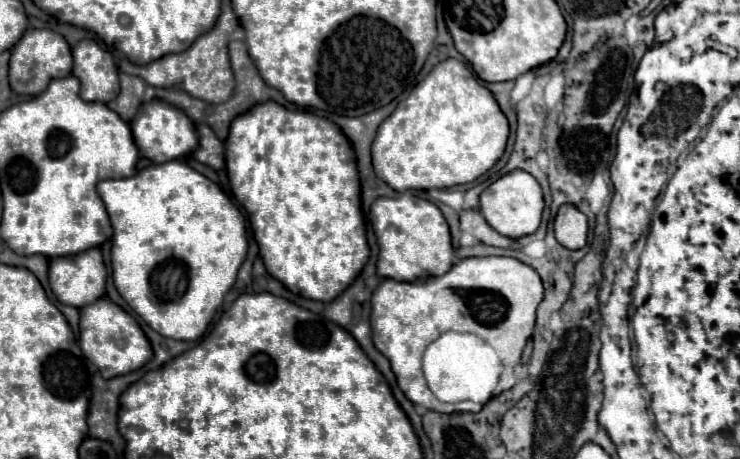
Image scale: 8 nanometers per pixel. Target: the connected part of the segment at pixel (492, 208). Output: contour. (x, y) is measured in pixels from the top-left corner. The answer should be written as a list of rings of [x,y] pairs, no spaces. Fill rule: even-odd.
[[[509,172],[493,182],[487,190],[483,190],[479,210],[487,224],[507,238],[523,238],[533,234],[539,228],[543,214],[543,194],[539,182],[533,176],[527,176],[527,172]]]

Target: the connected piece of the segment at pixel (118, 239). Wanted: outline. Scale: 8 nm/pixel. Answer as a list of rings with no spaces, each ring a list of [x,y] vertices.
[[[179,160],[153,164],[131,178],[101,180],[97,192],[105,202],[115,230],[111,266],[119,294],[161,336],[199,340],[221,306],[227,290],[235,284],[237,272],[247,256],[245,218],[237,206],[215,182]]]

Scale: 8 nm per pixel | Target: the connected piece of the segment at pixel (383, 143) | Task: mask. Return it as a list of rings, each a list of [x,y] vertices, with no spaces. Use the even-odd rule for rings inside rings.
[[[447,58],[439,62],[425,80],[421,80],[407,100],[397,104],[397,110],[379,126],[373,142],[373,168],[375,174],[385,180],[393,190],[429,190],[429,188],[453,188],[469,184],[483,176],[505,152],[509,140],[509,120],[501,112],[495,96],[489,88],[481,86],[473,72],[459,60]]]

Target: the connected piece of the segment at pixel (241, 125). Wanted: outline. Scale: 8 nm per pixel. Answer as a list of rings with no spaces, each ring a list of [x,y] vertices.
[[[269,100],[263,104],[253,106],[249,112],[237,116],[231,124],[229,136],[225,140],[225,160],[227,160],[227,174],[231,180],[231,193],[239,204],[247,210],[249,220],[251,220],[251,228],[255,234],[255,240],[259,244],[259,254],[265,262],[267,272],[281,280],[291,292],[303,296],[303,298],[311,298],[311,300],[319,300],[319,302],[331,302],[335,300],[345,288],[349,288],[353,284],[353,280],[359,276],[359,272],[363,270],[363,266],[369,260],[369,244],[367,244],[367,232],[365,232],[365,220],[363,220],[363,212],[361,212],[361,184],[359,184],[359,174],[357,174],[357,164],[355,164],[355,154],[351,148],[349,138],[341,132],[341,128],[321,116],[315,116],[306,110],[288,110],[283,108],[281,104]]]

